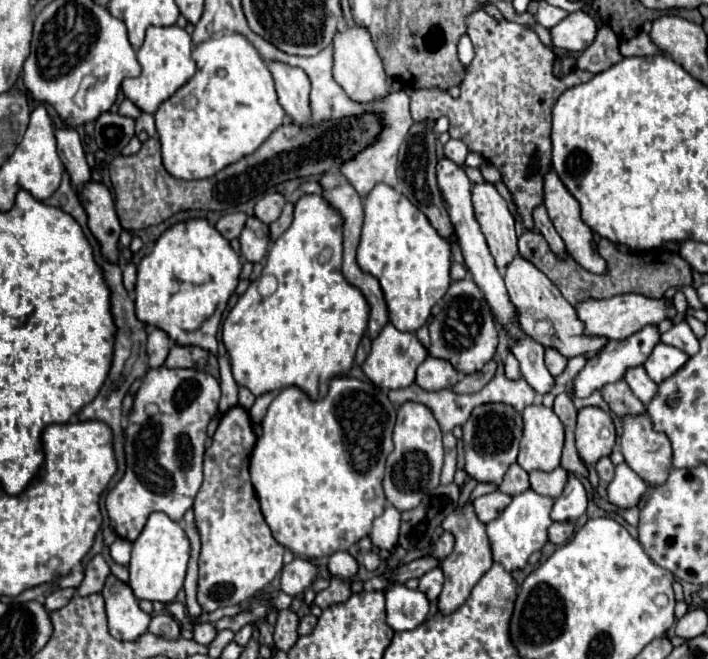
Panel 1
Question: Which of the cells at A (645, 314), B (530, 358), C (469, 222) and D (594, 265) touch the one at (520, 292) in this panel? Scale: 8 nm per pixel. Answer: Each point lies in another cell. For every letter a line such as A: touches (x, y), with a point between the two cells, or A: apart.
A: touches (587, 331)
B: touches (534, 340)
C: touches (512, 304)
D: apart

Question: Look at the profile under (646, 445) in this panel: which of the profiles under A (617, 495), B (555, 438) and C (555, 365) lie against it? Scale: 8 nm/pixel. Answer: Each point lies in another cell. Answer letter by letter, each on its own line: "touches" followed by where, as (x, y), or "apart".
A: touches (637, 474)
B: apart
C: apart

